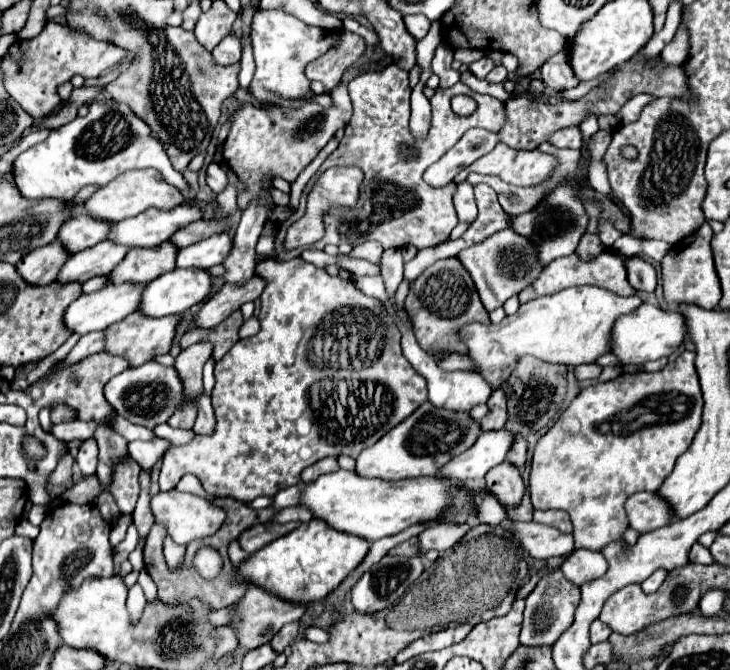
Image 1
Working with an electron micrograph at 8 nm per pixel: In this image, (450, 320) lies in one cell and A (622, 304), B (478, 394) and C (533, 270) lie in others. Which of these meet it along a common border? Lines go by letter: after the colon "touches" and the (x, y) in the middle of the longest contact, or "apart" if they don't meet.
A: touches (465, 325)
B: touches (418, 342)
C: touches (474, 284)

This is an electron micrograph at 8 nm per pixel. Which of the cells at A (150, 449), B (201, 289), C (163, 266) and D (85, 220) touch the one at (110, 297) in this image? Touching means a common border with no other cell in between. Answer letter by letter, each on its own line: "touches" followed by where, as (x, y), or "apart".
A: apart
B: touches (142, 297)
C: touches (129, 281)
D: apart

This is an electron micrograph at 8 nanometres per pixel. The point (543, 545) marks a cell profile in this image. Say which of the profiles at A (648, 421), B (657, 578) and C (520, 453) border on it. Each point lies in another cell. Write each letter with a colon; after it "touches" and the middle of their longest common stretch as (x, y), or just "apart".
A: touches (573, 540)
B: apart
C: apart

